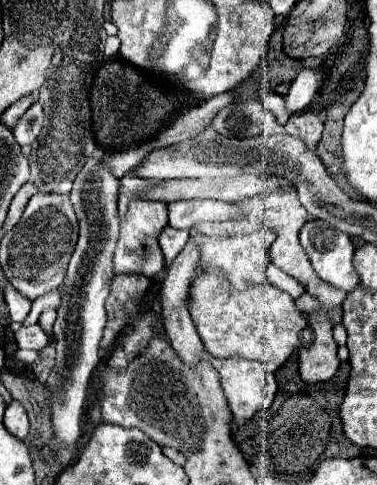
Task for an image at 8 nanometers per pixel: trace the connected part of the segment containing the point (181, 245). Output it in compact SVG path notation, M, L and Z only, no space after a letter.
M173 227L163 229L163 233L159 235L159 245L163 249L167 265L171 265L173 259L185 249L187 241L189 241L189 231L179 231L179 229L173 229Z

